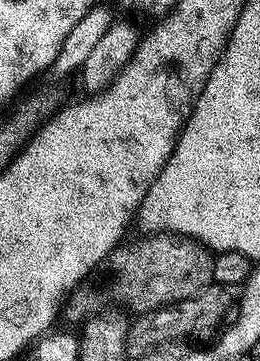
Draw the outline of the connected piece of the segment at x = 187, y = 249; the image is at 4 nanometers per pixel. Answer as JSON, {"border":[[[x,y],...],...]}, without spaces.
{"border":[[[159,232],[156,234],[145,234],[142,235],[142,240],[133,240],[128,244],[128,242],[122,242],[117,245],[116,248],[111,250],[111,254],[108,258],[102,262],[98,268],[86,279],[84,282],[77,285],[73,289],[71,295],[68,297],[67,303],[64,305],[63,312],[64,315],[69,315],[71,319],[77,320],[80,316],[85,316],[84,318],[97,318],[102,315],[106,310],[113,310],[113,308],[118,304],[121,308],[130,308],[133,314],[144,314],[147,312],[156,312],[159,308],[166,308],[169,304],[178,304],[181,300],[191,300],[194,296],[198,295],[202,290],[210,287],[214,283],[213,281],[213,259],[210,249],[205,248],[200,244],[198,240],[192,240],[190,236],[175,236],[168,232]]]}

